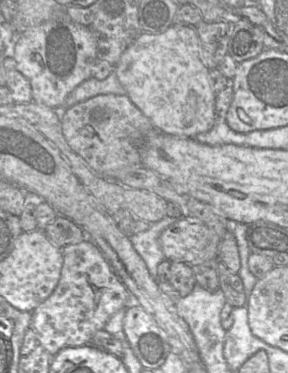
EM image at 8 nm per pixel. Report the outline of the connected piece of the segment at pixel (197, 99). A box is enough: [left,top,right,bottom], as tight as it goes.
[115,24,216,138]

